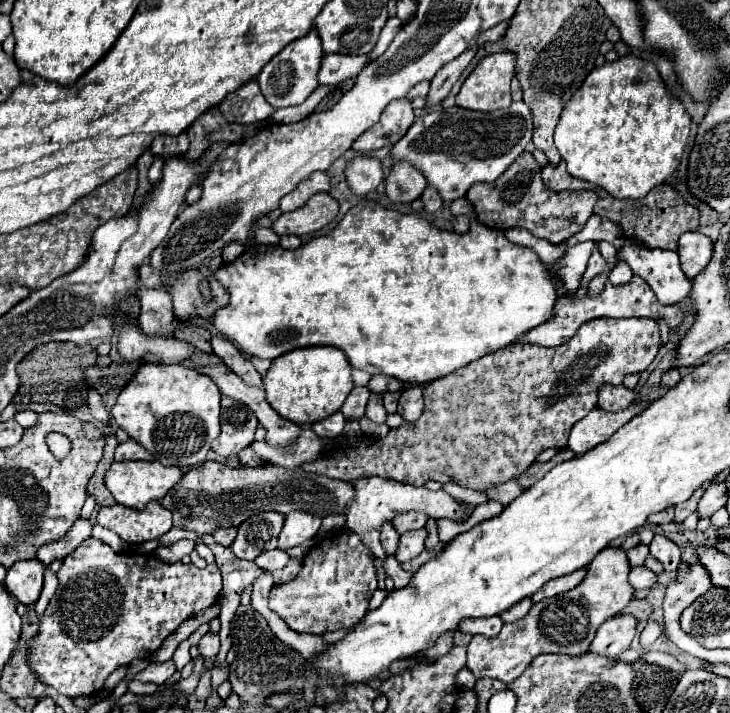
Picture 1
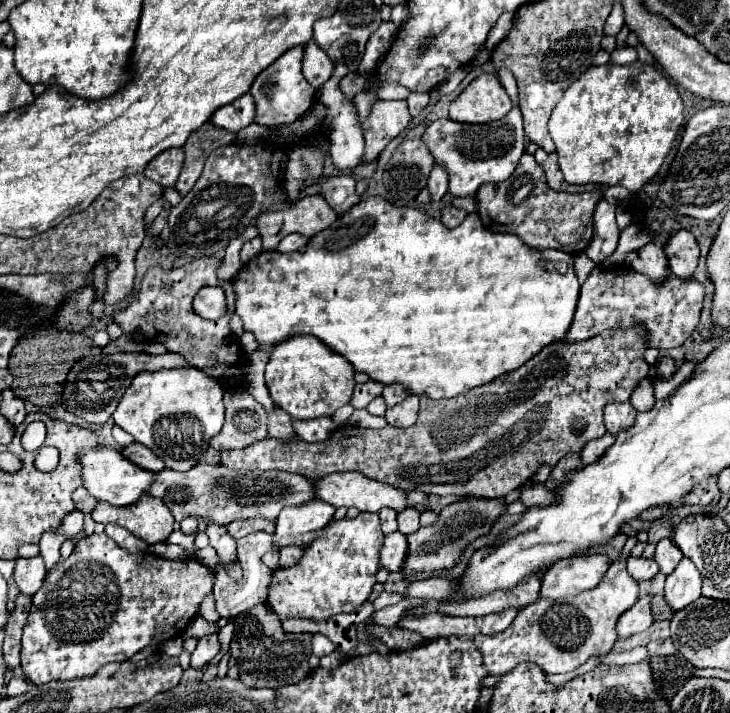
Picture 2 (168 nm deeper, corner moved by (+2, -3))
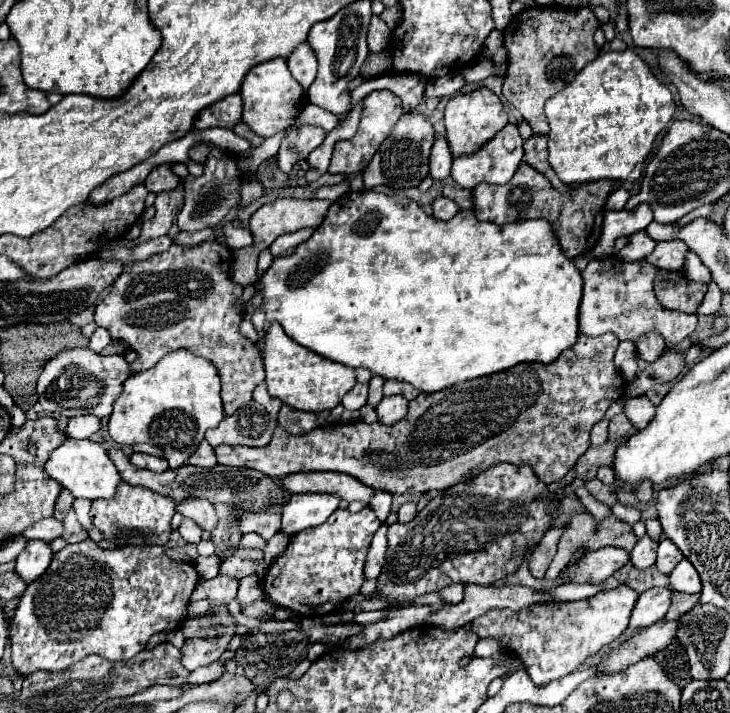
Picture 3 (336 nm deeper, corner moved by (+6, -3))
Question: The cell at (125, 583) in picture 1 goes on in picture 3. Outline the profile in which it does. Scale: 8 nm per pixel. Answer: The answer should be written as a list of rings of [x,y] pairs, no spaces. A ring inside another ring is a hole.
[[[90,537],[80,543],[66,545],[62,551],[54,553],[48,571],[28,585],[14,611],[10,629],[12,665],[18,675],[28,677],[36,671],[64,671],[92,653],[110,661],[132,659],[146,647],[152,635],[166,629],[180,629],[198,579],[200,575],[192,563],[170,559],[162,545],[102,549]]]

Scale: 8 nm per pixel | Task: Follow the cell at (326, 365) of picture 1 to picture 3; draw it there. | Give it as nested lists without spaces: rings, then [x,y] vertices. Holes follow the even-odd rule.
[[[272,323],[266,333],[266,347],[264,347],[264,371],[266,371],[266,385],[268,393],[280,399],[284,405],[294,407],[298,411],[308,413],[322,413],[330,411],[340,405],[342,397],[356,385],[356,373],[352,367],[342,363],[334,363],[300,343],[292,341],[282,325]]]

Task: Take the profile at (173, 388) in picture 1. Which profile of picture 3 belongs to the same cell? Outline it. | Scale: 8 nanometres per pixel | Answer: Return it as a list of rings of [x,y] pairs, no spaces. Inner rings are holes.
[[[174,351],[162,357],[152,369],[126,379],[124,391],[114,401],[108,433],[116,443],[150,443],[160,447],[172,469],[178,469],[198,449],[204,433],[224,419],[220,401],[220,379],[216,367],[188,351]]]

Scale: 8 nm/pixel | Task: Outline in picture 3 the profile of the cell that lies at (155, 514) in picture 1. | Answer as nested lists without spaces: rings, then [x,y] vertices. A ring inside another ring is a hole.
[[[122,483],[114,499],[98,499],[92,503],[90,517],[96,529],[100,529],[106,541],[116,545],[166,545],[170,539],[170,519],[174,515],[174,503],[156,495],[144,487],[132,487]]]

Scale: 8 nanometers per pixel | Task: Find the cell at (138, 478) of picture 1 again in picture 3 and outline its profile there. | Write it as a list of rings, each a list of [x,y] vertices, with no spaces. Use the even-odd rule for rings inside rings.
[[[68,437],[58,449],[52,451],[50,459],[44,465],[46,473],[62,483],[66,489],[72,491],[74,497],[84,497],[84,499],[112,499],[118,491],[118,485],[122,483],[122,477],[118,469],[114,467],[112,459],[108,457],[108,451],[102,443],[90,441],[90,439],[72,439]]]

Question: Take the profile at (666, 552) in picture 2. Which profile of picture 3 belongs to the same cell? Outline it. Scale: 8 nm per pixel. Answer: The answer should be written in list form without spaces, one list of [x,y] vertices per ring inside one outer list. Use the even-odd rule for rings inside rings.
[[[662,537],[660,545],[658,545],[658,559],[656,559],[656,569],[664,575],[668,575],[680,561],[684,559],[684,555],[678,551],[678,547],[674,547],[674,543],[666,537]]]

